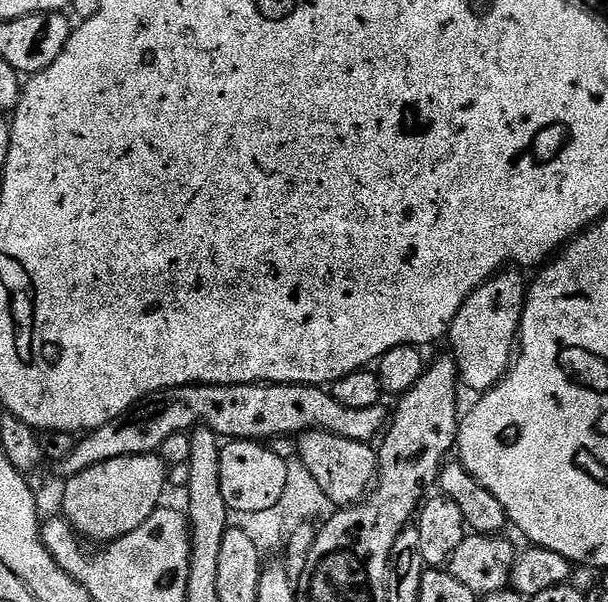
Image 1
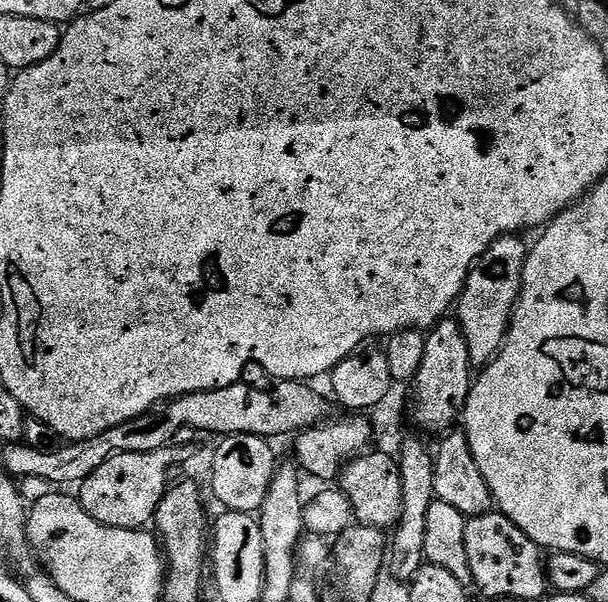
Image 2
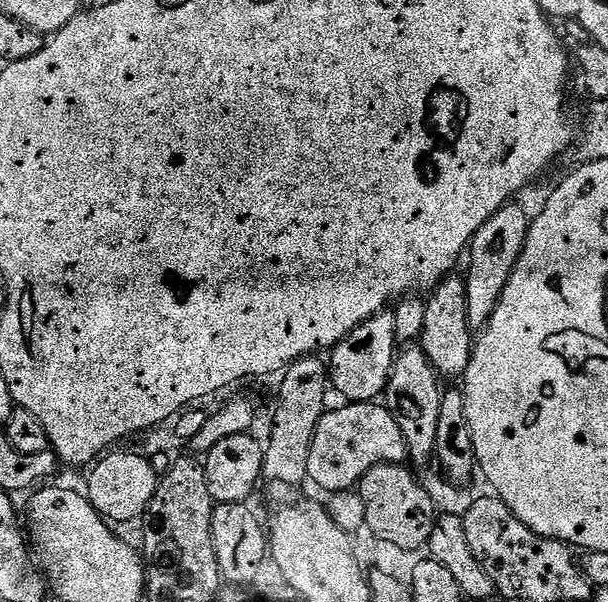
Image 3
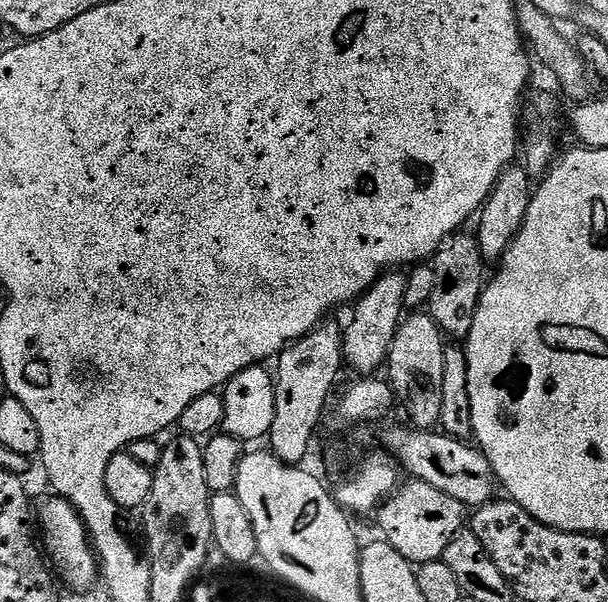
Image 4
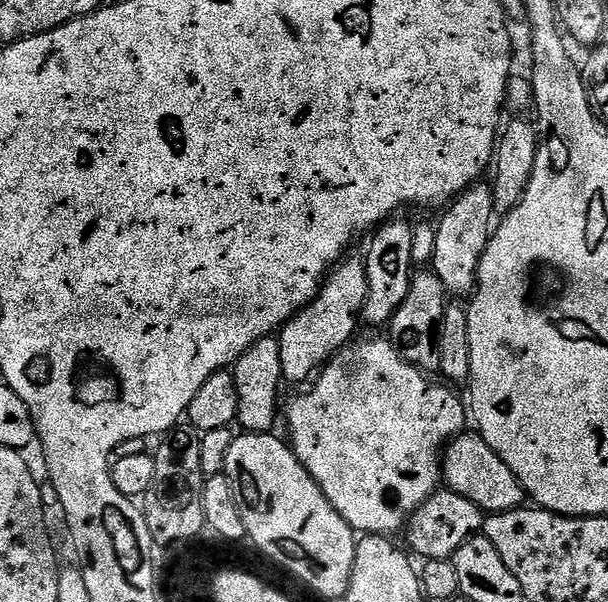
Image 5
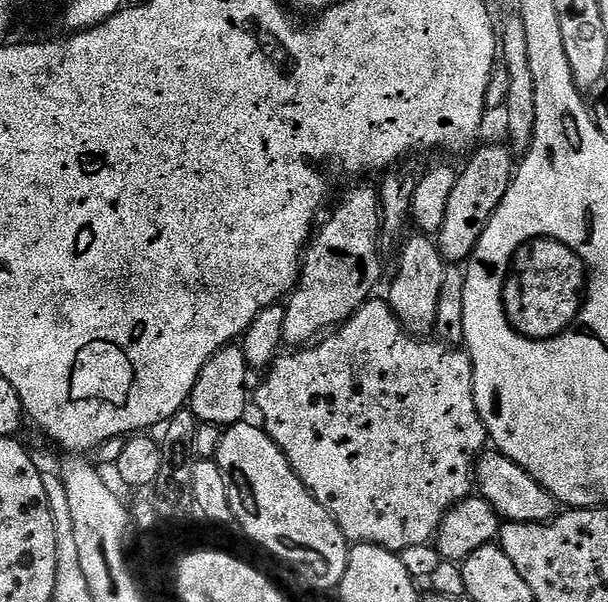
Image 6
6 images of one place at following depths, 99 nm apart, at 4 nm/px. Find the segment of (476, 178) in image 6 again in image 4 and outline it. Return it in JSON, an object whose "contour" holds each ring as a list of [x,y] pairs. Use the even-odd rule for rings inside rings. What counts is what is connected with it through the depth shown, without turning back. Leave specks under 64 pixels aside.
{"contour":[[[461,230],[456,235],[449,236],[447,242],[436,252],[434,294],[430,294],[426,305],[428,315],[434,318],[440,331],[456,342],[463,341],[470,334],[474,326],[474,314],[478,310],[478,302],[486,283],[486,261],[480,252],[480,243],[476,241],[475,235],[467,236],[466,233],[467,231]]]}

